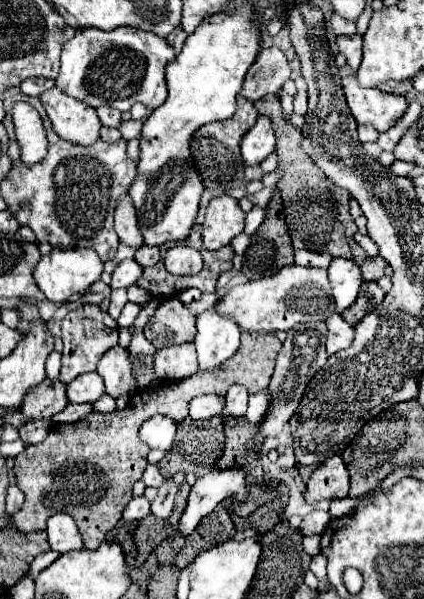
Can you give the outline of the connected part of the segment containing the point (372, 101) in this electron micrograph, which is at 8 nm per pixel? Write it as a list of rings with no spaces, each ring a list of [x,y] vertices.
[[[345,65],[341,71],[341,85],[345,91],[345,101],[351,109],[353,119],[363,125],[371,123],[379,133],[393,127],[403,113],[407,111],[407,101],[401,95],[383,93],[379,89],[365,89],[359,87],[353,71]]]

